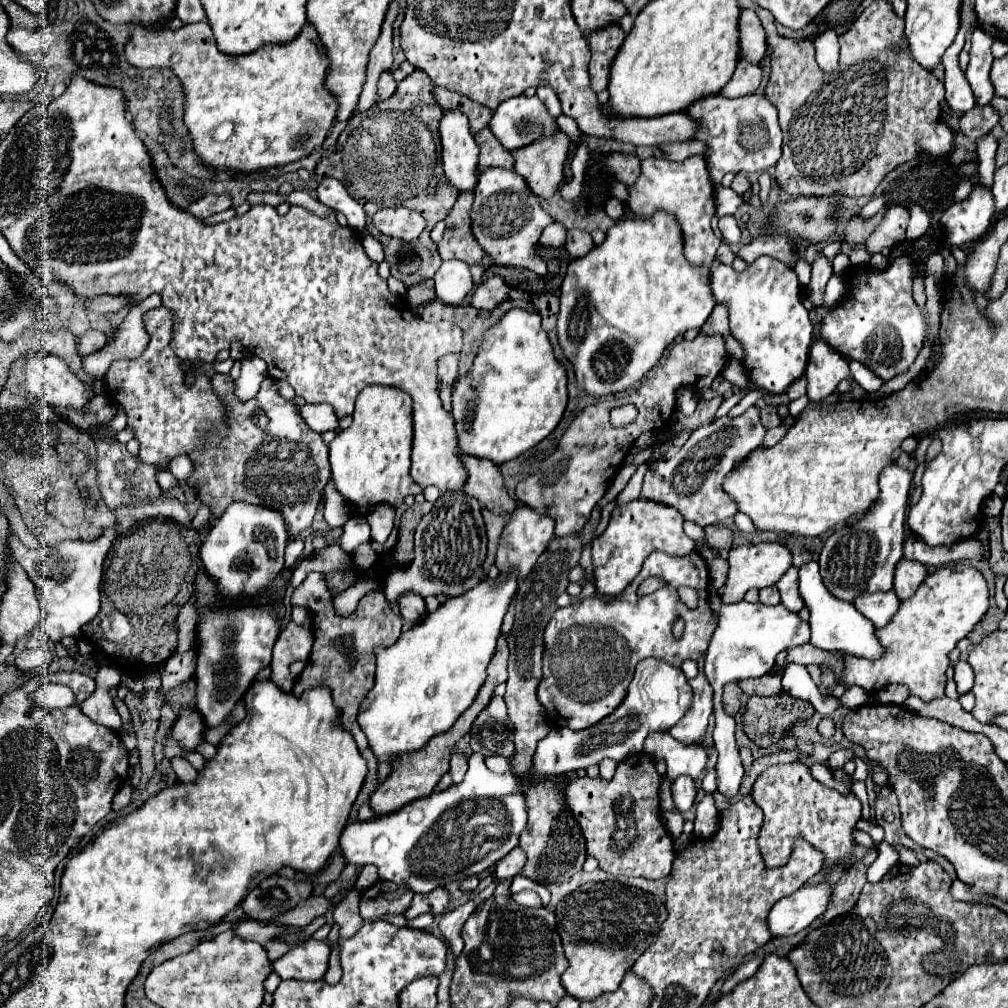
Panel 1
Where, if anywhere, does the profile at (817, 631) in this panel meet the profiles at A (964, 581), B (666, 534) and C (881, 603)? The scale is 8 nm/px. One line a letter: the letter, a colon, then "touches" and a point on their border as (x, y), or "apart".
A: touches (864, 657)
B: apart
C: touches (864, 615)

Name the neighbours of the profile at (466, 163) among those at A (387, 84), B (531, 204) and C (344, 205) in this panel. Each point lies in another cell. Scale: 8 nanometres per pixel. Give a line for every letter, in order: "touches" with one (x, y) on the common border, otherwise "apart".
A: apart
B: touches (476, 181)
C: apart

